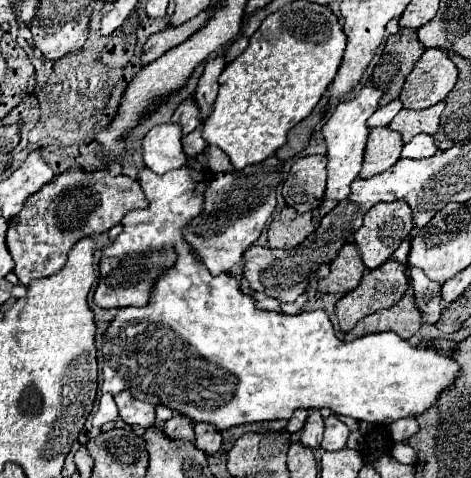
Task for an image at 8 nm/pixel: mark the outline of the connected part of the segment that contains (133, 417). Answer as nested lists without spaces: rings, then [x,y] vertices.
[[[120,391],[114,395],[114,401],[120,409],[120,419],[128,425],[136,425],[140,429],[148,429],[154,425],[154,405],[144,403],[128,395],[128,391]]]

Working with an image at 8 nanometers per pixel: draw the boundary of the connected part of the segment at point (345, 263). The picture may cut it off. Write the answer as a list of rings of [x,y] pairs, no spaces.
[[[346,243],[330,265],[328,277],[318,281],[320,293],[348,293],[358,287],[364,275],[364,263],[354,243]]]

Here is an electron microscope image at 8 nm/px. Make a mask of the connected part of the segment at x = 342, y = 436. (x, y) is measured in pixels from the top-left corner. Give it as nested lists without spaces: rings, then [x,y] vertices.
[[[328,415],[324,419],[324,423],[326,423],[326,431],[324,431],[322,449],[326,449],[326,451],[344,449],[346,447],[346,439],[348,439],[348,427],[336,415]]]

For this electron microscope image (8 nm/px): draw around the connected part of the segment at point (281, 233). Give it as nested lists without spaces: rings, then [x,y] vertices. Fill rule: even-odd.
[[[284,207],[274,215],[268,227],[268,245],[272,249],[294,249],[314,231],[312,213],[298,213]]]

